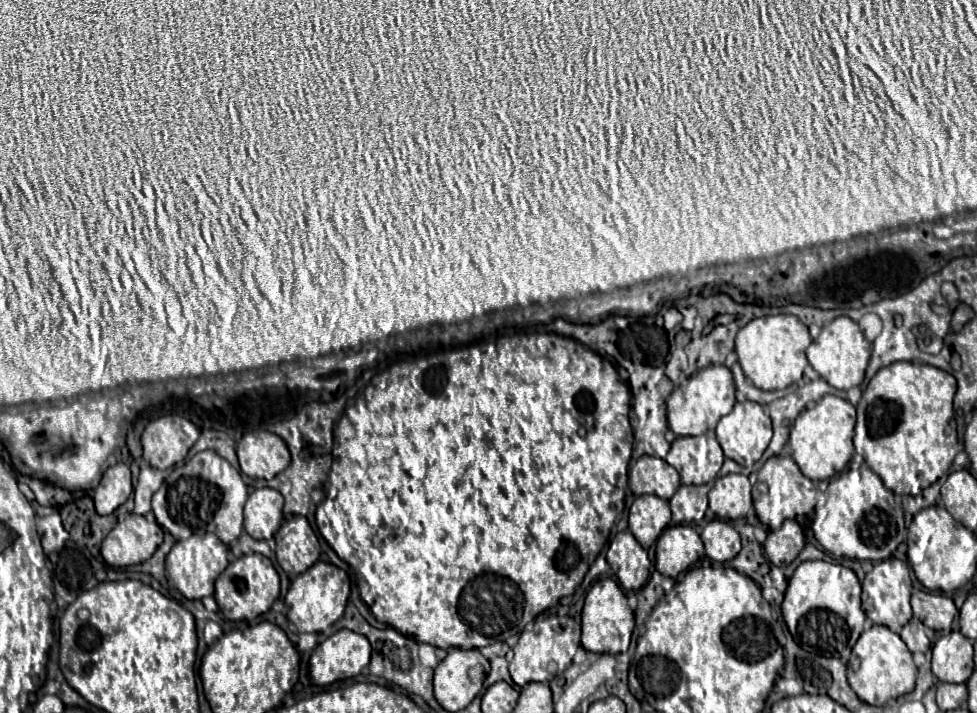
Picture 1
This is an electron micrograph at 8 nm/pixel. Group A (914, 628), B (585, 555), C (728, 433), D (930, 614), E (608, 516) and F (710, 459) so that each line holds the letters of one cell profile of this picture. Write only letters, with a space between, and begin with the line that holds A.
A
B E
C
D
F

